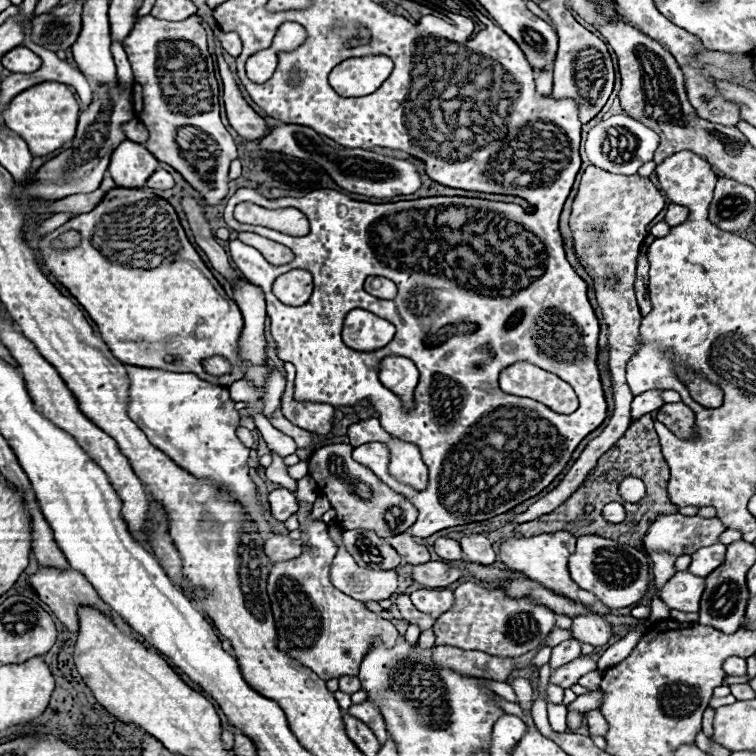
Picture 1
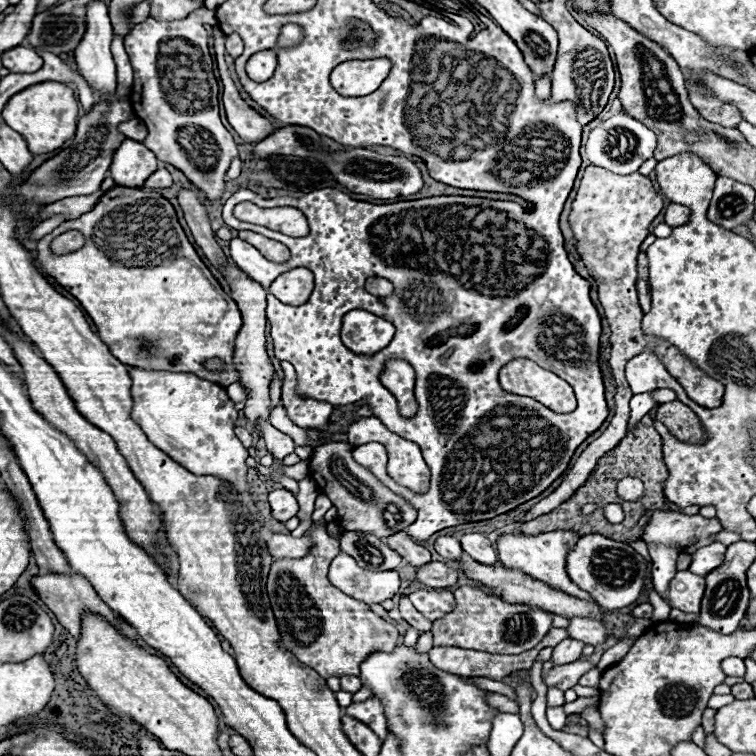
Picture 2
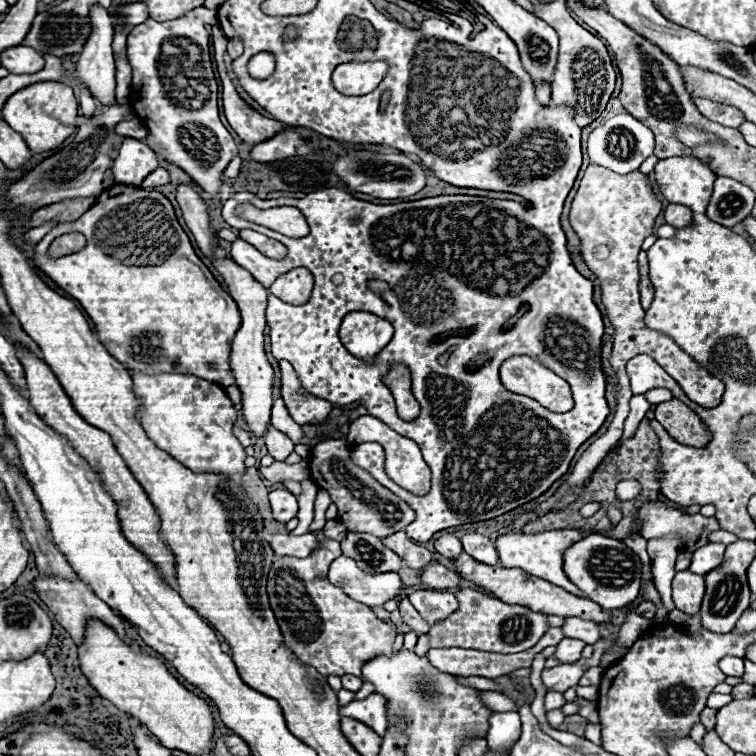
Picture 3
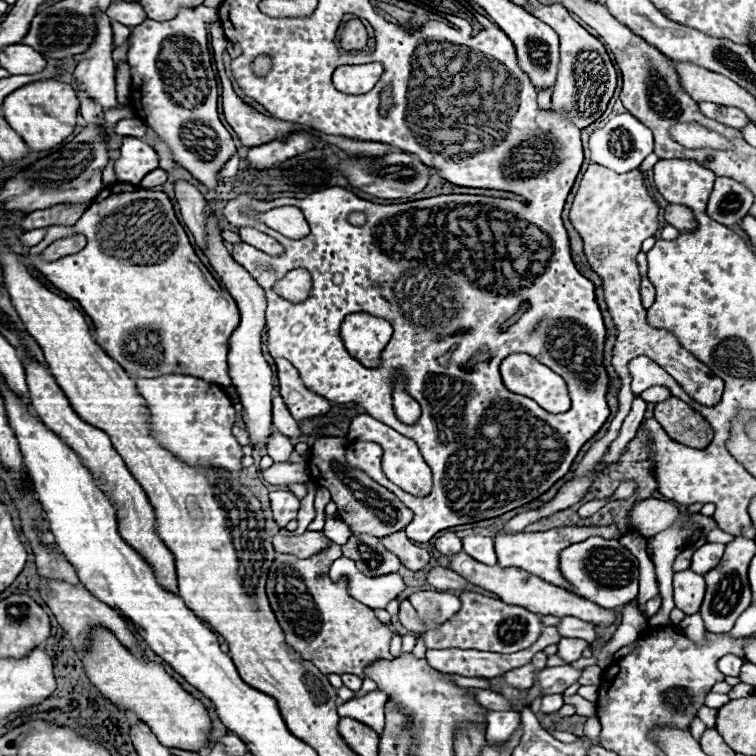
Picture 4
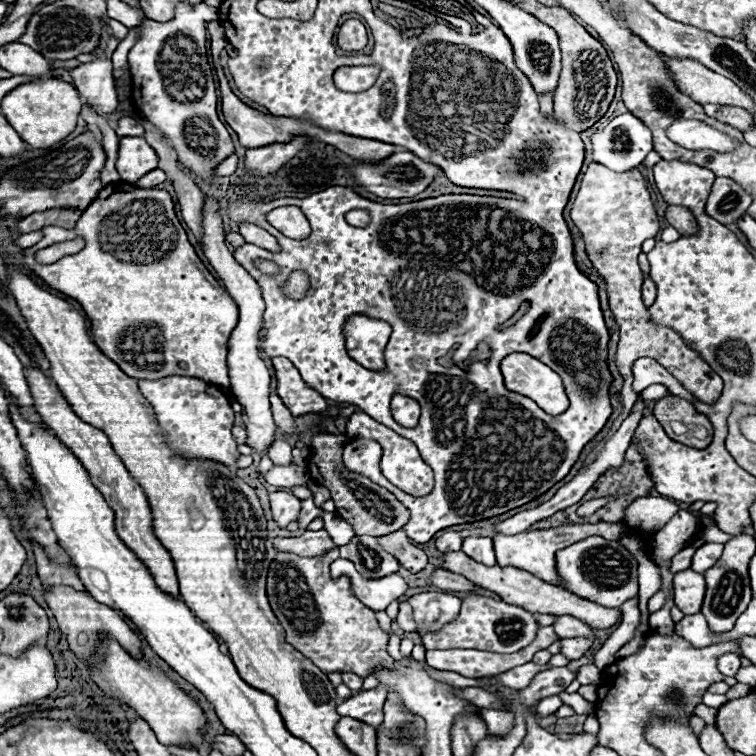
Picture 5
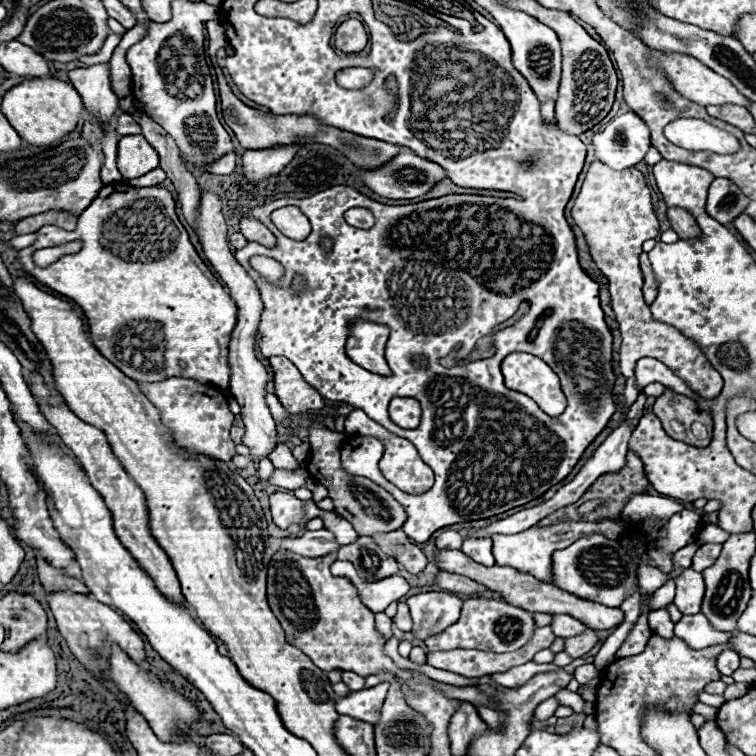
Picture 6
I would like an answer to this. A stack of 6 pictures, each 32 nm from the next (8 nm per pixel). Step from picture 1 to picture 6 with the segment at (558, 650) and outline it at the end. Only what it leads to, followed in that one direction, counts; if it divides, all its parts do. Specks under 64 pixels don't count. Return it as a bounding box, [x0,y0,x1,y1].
[564,630,598,658]

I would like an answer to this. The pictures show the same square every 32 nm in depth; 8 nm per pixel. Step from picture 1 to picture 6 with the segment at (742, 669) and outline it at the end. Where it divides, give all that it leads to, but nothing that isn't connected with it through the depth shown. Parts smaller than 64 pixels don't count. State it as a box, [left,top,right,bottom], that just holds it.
[716,650,740,676]

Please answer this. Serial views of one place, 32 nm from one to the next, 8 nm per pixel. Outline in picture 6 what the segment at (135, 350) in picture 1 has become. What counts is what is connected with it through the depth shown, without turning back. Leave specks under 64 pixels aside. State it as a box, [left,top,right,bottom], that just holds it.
[18,182,238,390]

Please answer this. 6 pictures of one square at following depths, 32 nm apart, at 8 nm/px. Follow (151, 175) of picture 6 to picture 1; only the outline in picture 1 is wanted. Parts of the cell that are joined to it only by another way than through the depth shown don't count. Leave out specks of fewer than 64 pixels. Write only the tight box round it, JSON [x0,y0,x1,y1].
[146,170,174,190]

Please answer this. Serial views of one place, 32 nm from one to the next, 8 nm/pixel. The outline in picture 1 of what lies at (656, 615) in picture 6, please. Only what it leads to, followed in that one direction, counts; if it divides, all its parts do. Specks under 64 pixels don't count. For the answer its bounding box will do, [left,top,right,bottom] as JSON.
[650,554,676,588]

